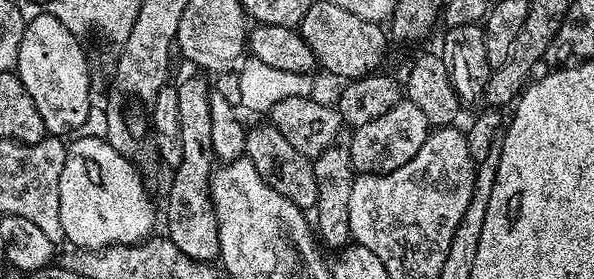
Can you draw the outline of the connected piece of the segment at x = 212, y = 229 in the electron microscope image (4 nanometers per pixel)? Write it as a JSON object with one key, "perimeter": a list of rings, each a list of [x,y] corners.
{"perimeter":[[[192,75],[175,84],[178,93],[178,125],[182,125],[182,161],[171,172],[172,184],[168,187],[168,204],[164,215],[168,218],[166,237],[186,253],[186,257],[199,263],[212,263],[219,256],[218,223],[212,208],[210,182],[214,170],[214,156],[210,135],[210,85]]]}

